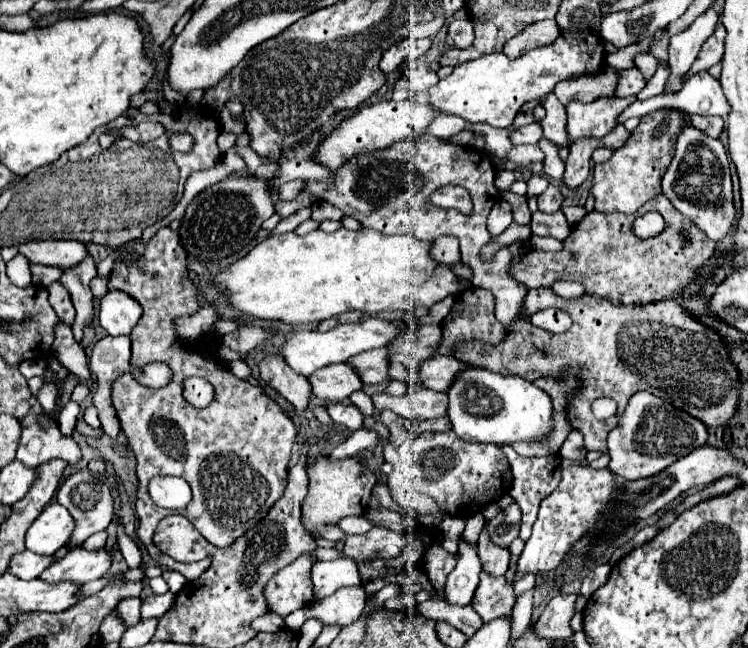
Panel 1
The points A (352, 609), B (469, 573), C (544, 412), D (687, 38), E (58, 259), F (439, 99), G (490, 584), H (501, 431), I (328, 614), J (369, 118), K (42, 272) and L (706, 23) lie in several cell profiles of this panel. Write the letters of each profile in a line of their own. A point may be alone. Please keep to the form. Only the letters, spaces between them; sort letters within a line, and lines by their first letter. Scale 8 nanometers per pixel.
A I
B
C H
D L
E
F
G
J
K

